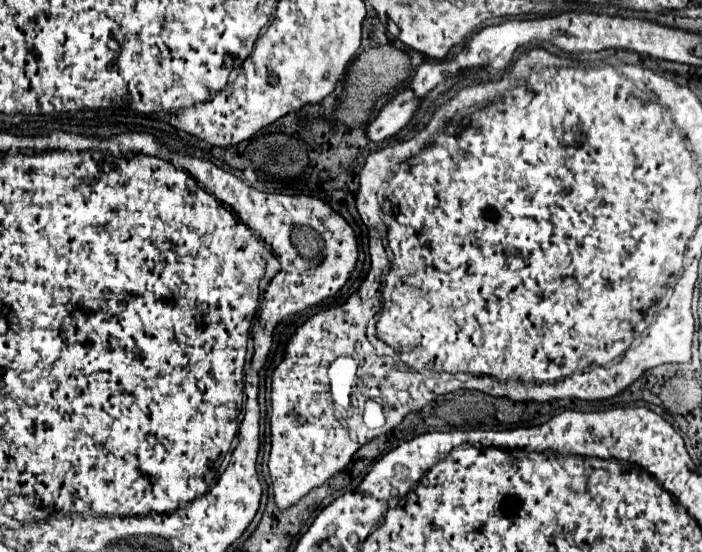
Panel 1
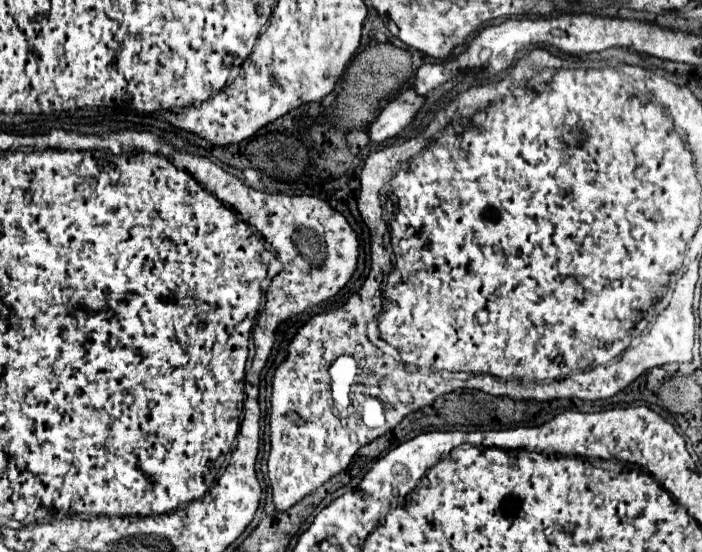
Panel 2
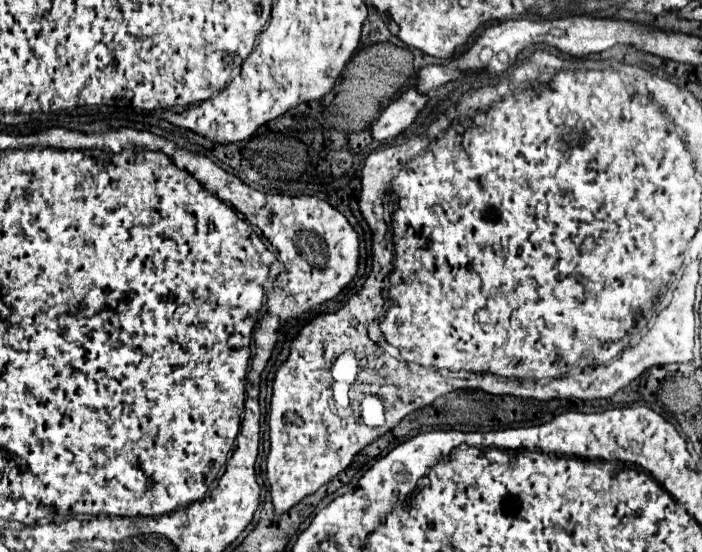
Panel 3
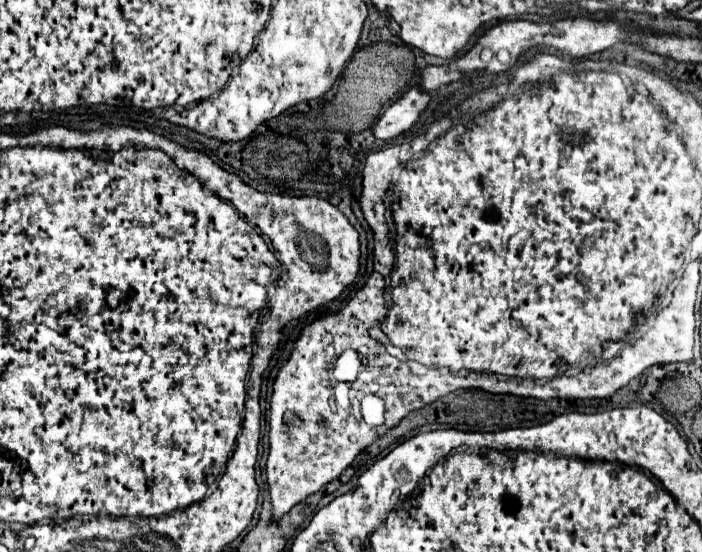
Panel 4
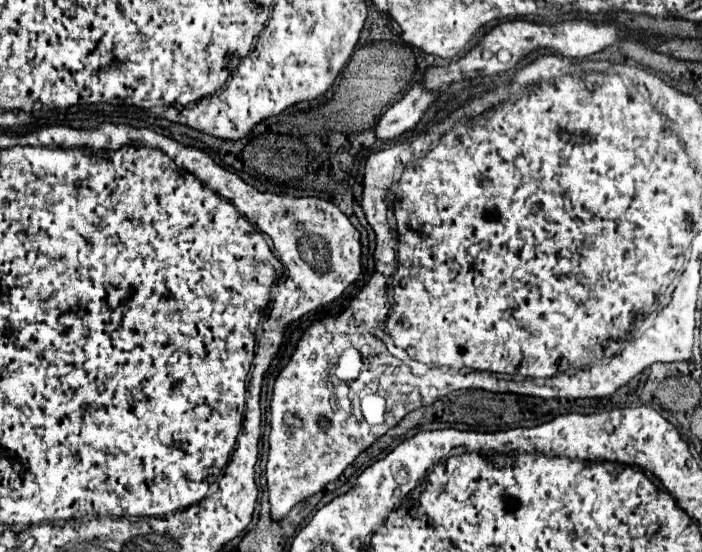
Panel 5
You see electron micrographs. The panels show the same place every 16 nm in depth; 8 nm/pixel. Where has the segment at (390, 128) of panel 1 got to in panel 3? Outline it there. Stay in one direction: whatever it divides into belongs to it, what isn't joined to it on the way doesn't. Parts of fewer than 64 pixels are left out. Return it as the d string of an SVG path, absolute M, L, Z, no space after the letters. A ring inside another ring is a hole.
M416 88L404 90L394 102L390 102L378 120L370 126L370 134L374 140L388 140L398 136L402 130L406 130L418 116L418 112L424 108L428 96L422 96L416 92Z

